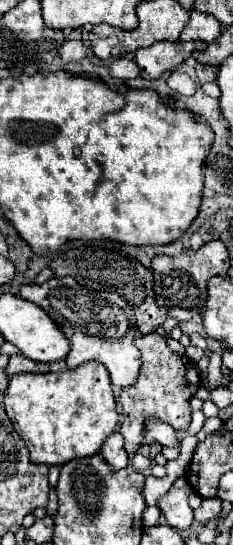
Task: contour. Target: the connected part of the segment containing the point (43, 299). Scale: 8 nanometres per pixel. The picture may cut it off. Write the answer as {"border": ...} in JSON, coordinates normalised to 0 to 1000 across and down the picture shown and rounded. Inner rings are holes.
{"border":[[[223,508],[180,523],[94,523],[86,545],[120,549],[155,560],[172,560],[249,600],[300,615],[309,644],[283,655],[283,670],[300,677],[369,666],[369,662],[421,662],[455,670],[472,681],[481,703],[515,714],[558,710],[592,699],[601,681],[601,651],[592,637],[575,633],[575,571],[567,563],[489,534],[403,534],[343,519],[326,519],[309,508]]]}

